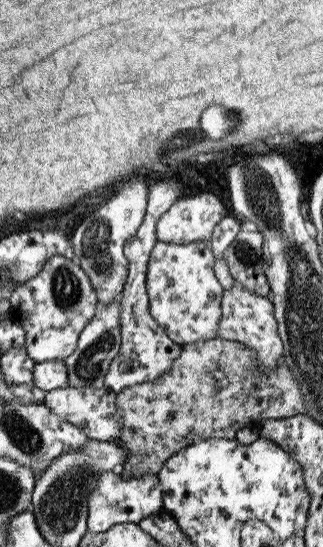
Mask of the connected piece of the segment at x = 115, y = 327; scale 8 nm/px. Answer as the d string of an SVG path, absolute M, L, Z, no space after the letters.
M122 293L114 297L114 301L108 305L98 303L94 317L82 329L74 353L64 361L70 375L68 387L102 387L104 385L108 367L118 357L118 351L120 351L120 313L122 313L120 301L122 301Z

